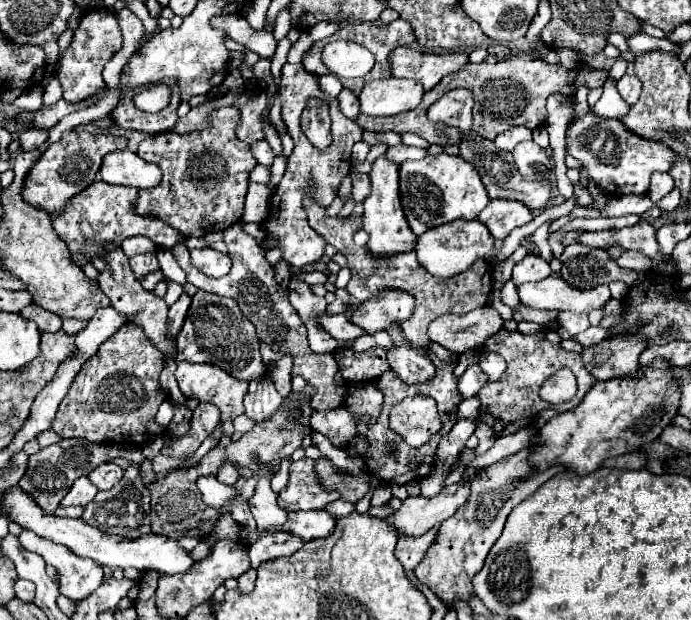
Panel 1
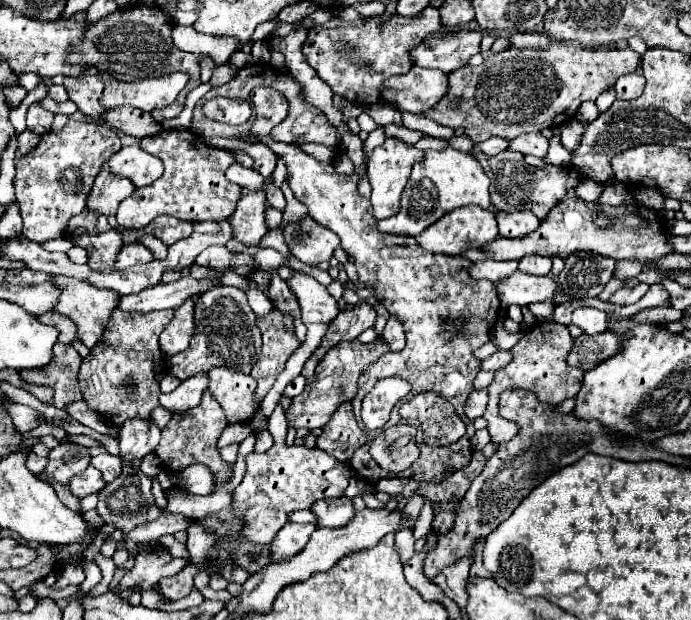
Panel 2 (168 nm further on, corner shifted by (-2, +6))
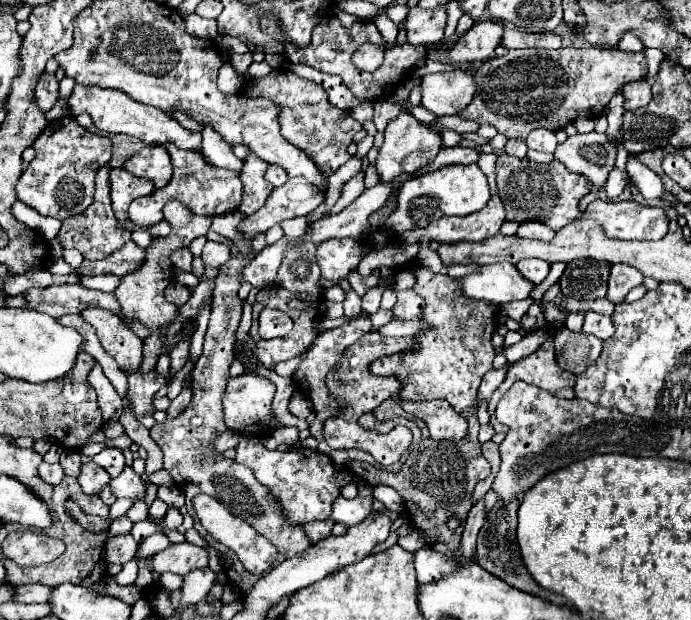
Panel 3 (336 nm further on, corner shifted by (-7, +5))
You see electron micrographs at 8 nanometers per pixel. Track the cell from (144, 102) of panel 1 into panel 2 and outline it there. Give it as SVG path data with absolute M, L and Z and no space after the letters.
M89 69L79 79L67 77L63 81L63 85L65 85L67 93L69 93L69 99L79 107L79 111L83 115L91 117L93 121L99 121L105 111L115 109L115 107L123 107L123 105L133 105L133 107L137 107L141 111L147 111L147 113L151 113L155 107L165 107L165 105L169 105L169 103L173 103L177 99L177 95L185 87L187 79L189 77L185 73L169 73L169 75L153 79L119 83L111 75L105 75L105 73L99 73L95 69Z

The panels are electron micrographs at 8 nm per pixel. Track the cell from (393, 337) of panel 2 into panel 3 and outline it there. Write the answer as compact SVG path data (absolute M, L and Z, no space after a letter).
M412 290L400 292L398 294L398 302L392 308L394 312L394 320L398 322L408 322L408 320L416 320L422 312L422 298L418 294L414 294Z

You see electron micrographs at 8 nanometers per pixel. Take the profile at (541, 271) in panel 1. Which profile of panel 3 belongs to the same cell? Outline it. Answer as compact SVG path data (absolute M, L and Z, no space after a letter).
M528 258L528 260L518 262L516 268L522 272L522 276L526 276L526 280L534 280L534 284L540 284L550 272L550 262L538 260L538 258Z

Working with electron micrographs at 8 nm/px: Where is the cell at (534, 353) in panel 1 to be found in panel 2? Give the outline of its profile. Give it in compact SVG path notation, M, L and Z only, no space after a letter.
M537 323L533 327L533 331L527 331L523 335L523 339L511 349L513 353L513 361L495 371L495 379L493 383L487 387L489 391L489 405L485 409L485 419L487 419L487 431L491 435L493 443L507 443L509 439L513 439L517 435L517 425L503 419L499 415L497 403L499 403L499 393L509 389L509 387L519 387L519 389L527 389L533 391L543 403L561 403L565 399L571 399L579 393L581 383L583 383L583 369L577 367L569 367L565 363L565 357L569 353L569 349L573 347L573 337L569 335L567 327L561 323Z

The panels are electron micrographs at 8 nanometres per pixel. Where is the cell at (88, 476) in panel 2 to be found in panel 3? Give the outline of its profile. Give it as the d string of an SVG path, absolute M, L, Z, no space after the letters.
M86 462L82 466L82 472L78 476L78 482L82 486L82 492L86 494L98 494L108 482L110 482L110 476L104 468L100 468L98 464L94 462Z

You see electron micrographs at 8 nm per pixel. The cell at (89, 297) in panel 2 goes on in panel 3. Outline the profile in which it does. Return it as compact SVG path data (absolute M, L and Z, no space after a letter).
M86 308L82 318L96 330L102 348L118 362L122 370L136 372L142 362L142 340L114 314L104 308Z

